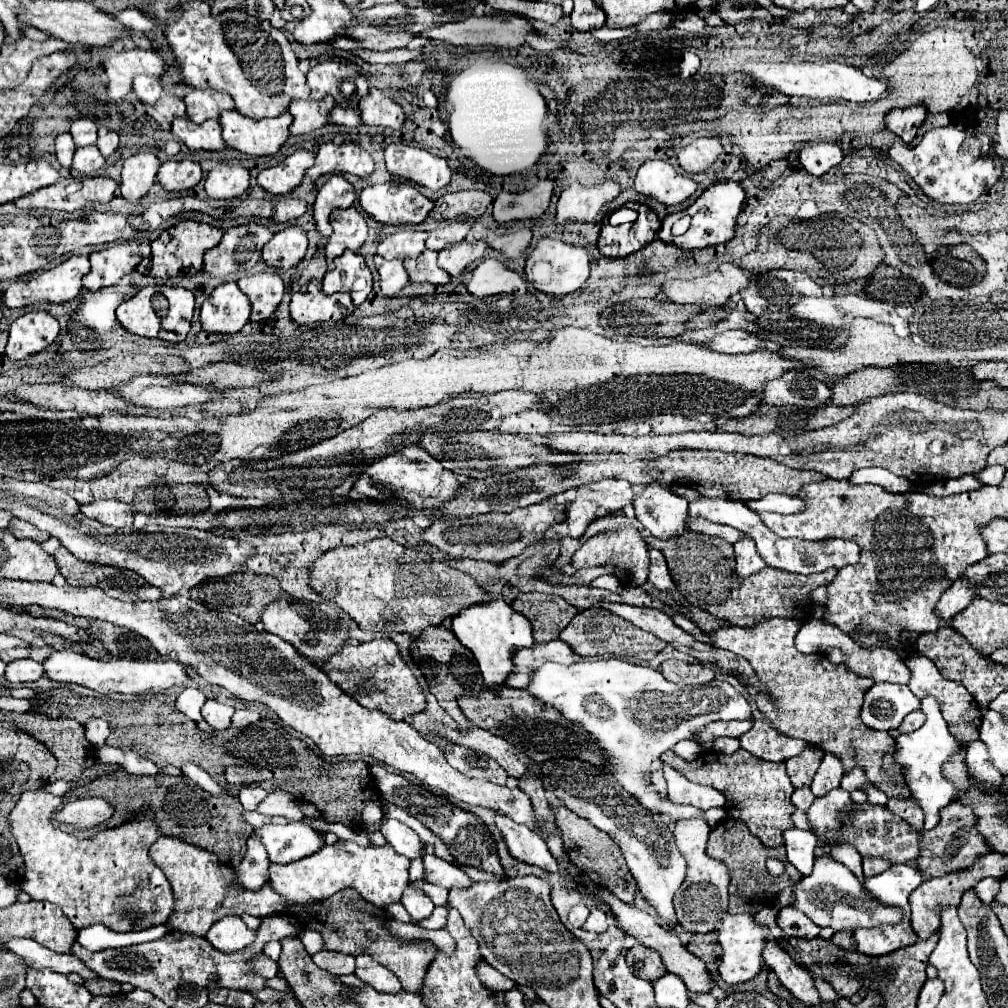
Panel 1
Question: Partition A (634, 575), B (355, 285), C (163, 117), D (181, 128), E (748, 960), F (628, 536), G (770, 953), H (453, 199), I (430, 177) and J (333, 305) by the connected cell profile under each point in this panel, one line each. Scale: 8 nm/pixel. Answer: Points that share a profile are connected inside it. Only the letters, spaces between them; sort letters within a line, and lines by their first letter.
A F
B
C
D
E
G
H
I
J

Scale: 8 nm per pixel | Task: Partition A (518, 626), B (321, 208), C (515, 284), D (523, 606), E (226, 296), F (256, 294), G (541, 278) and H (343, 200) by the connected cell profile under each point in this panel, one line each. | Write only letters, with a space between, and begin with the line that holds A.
A
B H
C
D
E
F
G

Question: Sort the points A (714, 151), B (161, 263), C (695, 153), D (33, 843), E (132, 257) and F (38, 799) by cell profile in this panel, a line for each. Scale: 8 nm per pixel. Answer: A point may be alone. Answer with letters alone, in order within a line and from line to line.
A C
B
D F
E

